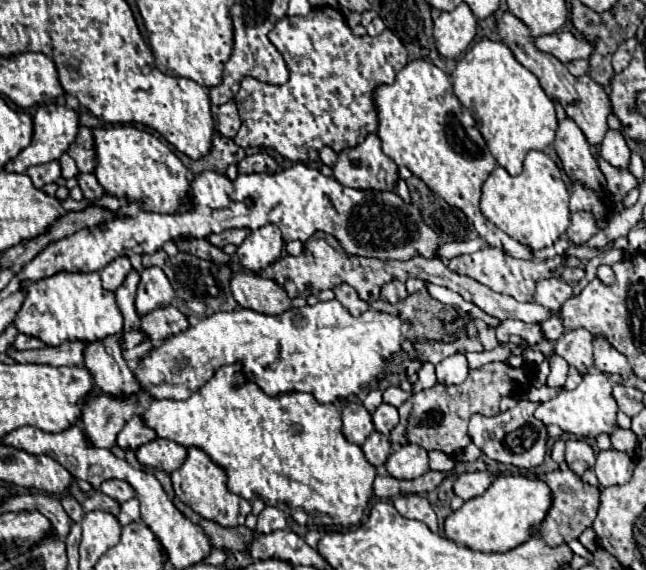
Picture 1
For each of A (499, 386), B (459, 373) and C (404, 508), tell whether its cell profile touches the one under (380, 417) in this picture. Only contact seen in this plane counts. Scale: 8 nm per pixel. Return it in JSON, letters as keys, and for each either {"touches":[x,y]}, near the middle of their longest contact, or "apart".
{"A":{"touches":[397,423]},"B":"apart","C":"apart"}

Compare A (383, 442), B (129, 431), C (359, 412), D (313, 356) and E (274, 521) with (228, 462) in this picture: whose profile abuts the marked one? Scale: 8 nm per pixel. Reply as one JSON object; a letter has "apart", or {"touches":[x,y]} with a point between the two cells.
{"A":{"touches":[366,458]},"B":{"touches":[149,425]},"C":{"touches":[343,433]},"D":{"touches":[250,381]},"E":{"touches":[278,509]}}

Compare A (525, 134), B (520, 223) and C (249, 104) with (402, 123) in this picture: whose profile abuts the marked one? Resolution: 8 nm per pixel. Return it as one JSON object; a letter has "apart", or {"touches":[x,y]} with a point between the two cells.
{"A":{"touches":[474,119]},"B":{"touches":[492,222]},"C":{"touches":[376,90]}}

